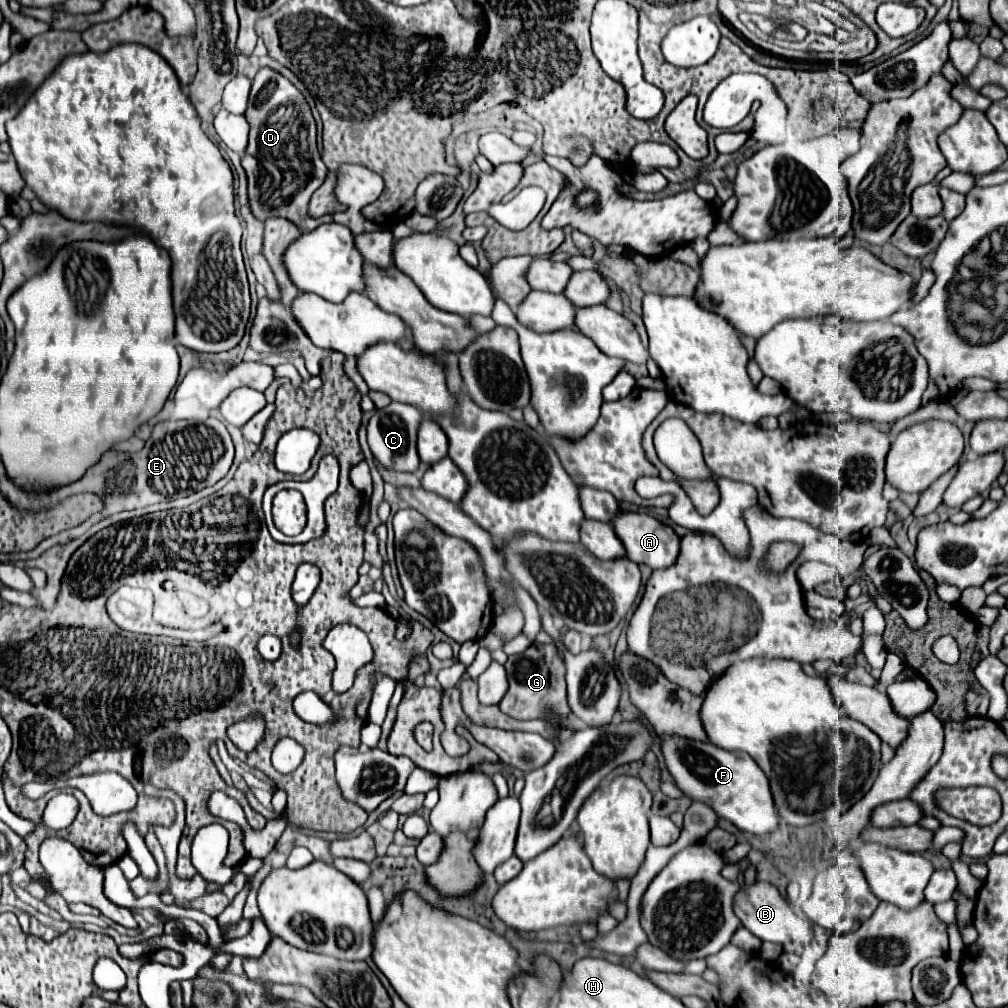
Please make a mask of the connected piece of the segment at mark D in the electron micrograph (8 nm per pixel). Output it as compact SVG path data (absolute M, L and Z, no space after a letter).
M262 68L252 82L250 100L248 100L248 108L246 108L246 120L250 124L250 142L248 142L246 154L242 156L242 168L246 170L246 178L248 178L250 210L252 210L254 218L258 218L260 222L266 222L268 218L284 218L284 220L290 220L292 224L296 224L302 234L308 234L324 222L324 218L308 218L306 206L308 206L308 200L314 194L314 190L318 190L322 186L322 182L328 174L328 168L320 158L320 152L314 144L314 136L304 134L310 130L304 130L304 126L300 126L300 130L298 130L298 126L290 126L288 118L312 118L304 96L286 78L282 78L280 74L276 74L270 68Z

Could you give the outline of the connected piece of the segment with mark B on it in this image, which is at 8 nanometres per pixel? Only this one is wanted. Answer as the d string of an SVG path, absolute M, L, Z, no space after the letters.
M756 882L754 886L742 886L736 898L736 912L738 912L738 918L742 920L742 926L748 928L762 942L774 942L780 946L796 944L798 948L806 948L814 942L812 922L804 914L798 914L796 910L792 910L792 906L768 882Z

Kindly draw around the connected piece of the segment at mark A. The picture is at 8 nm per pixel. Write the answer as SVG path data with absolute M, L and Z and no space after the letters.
M622 512L622 514L618 514L618 522L614 524L614 530L616 530L618 538L622 538L628 558L636 564L646 564L652 570L672 566L680 554L680 538L676 536L676 532L670 526L658 522L656 518L652 518L648 514Z

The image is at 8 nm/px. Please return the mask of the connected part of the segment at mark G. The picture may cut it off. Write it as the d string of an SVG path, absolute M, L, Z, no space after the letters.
M532 644L526 652L510 656L504 664L508 672L508 692L500 702L500 710L518 720L548 718L548 716L568 716L570 706L566 702L566 680L564 662L552 644Z

